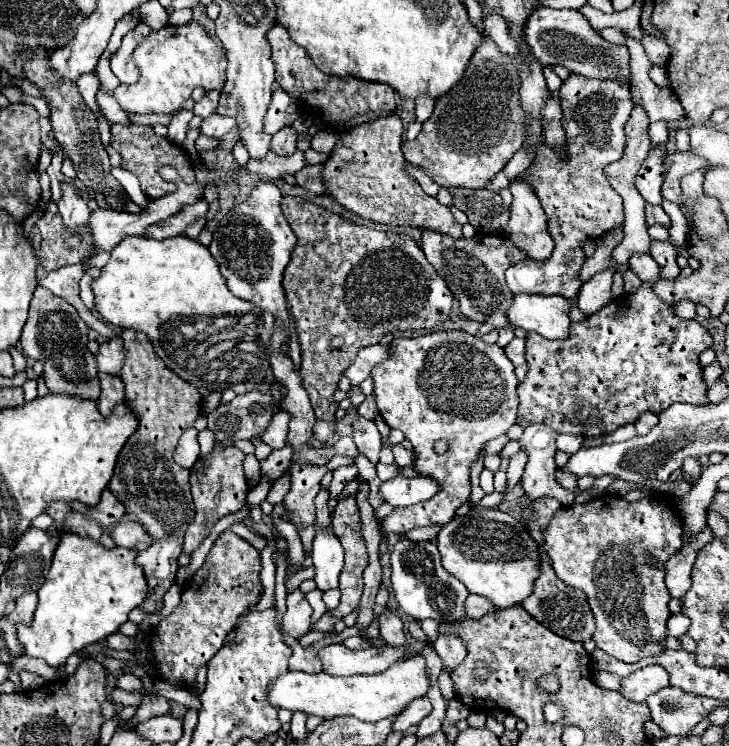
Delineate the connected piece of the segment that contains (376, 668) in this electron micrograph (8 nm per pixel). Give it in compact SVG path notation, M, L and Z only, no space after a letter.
M331 644L317 648L317 658L323 664L323 672L331 676L351 676L351 674L377 674L389 668L389 664L403 660L407 652L415 654L411 646L407 648L369 648L369 650L349 650L345 644Z

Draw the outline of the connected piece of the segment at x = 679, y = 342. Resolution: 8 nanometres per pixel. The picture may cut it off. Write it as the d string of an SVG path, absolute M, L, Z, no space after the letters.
M643 282L633 294L615 298L599 312L587 316L583 322L571 324L569 338L545 340L535 332L527 334L527 364L529 372L519 384L519 416L517 422L551 424L557 432L571 432L579 436L605 436L619 426L633 424L641 414L669 408L675 402L707 404L707 384L703 382L703 368L699 354L711 346L711 336L697 320L681 320L675 308L665 304L655 292L653 282Z

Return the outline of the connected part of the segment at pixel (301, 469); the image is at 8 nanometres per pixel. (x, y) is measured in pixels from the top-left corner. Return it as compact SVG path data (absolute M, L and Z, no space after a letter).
M293 462L289 468L291 474L291 490L285 496L285 508L293 512L293 522L299 526L313 524L315 516L315 494L321 488L321 478L325 476L327 466L313 466L303 462Z

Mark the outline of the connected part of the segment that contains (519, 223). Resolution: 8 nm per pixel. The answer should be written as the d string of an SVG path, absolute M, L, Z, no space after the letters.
M521 174L509 184L509 190L513 194L513 204L505 234L511 236L519 248L527 250L533 260L547 260L555 244L547 230L547 216L533 190L533 182Z

